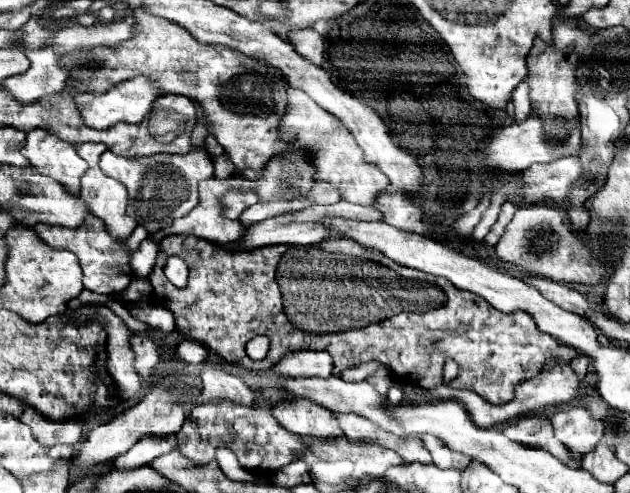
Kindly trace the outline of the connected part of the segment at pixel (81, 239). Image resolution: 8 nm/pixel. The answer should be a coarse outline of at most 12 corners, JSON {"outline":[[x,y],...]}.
{"outline":[[98,217],[82,229],[32,228],[50,247],[72,251],[84,287],[118,295],[132,281],[130,253],[148,231],[116,243]]}

